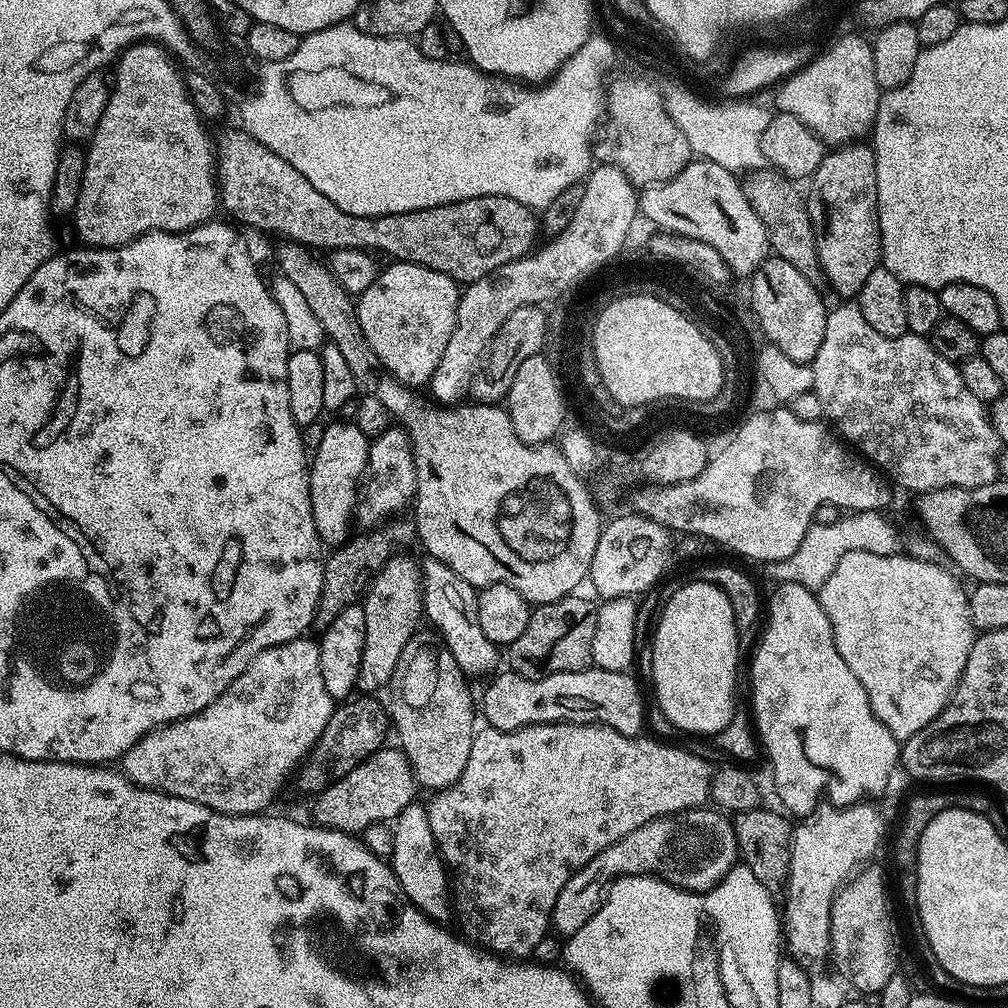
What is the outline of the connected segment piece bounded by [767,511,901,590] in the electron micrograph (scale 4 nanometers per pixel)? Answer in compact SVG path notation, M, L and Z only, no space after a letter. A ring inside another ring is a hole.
M883 511L878 512L848 512L837 515L836 519L828 524L813 523L812 527L804 532L804 537L798 542L798 550L788 558L773 560L767 565L773 581L782 584L797 584L813 590L819 590L830 578L834 566L846 554L851 552L869 552L894 556L901 551L900 536L896 528L884 517Z

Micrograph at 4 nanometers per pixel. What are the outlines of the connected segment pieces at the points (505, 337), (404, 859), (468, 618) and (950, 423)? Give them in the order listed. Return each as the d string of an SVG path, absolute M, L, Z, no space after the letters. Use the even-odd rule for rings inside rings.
M522 306L522 310L514 310L506 322L498 330L498 334L492 339L486 353L486 363L479 374L473 375L470 392L479 403L499 405L505 399L514 382L514 374L518 374L518 366L526 362L526 358L541 355L545 347L548 316L545 309L540 306Z
M420 802L407 804L391 821L391 826L394 850L390 857L390 867L400 884L403 899L419 912L425 912L431 920L447 921L447 916L450 916L450 877L430 830L427 807Z
M428 558L422 564L422 583L424 586L424 616L432 619L431 627L442 637L444 644L454 654L454 662L469 678L484 676L488 678L497 671L496 663L502 660L501 649L486 634L482 634L482 626L476 624L476 617L460 605L460 592L462 581L460 577L442 562Z
M840 302L836 309L833 307L828 313L826 334L822 338L822 346L818 346L818 354L812 359L811 366L814 374L812 386L818 394L818 398L822 398L825 417L829 421L832 419L836 423L837 429L835 428L835 431L861 457L871 461L893 485L899 486L901 484L902 487L909 488L912 494L919 494L935 488L977 488L978 486L986 486L997 479L996 457L1002 445L994 434L992 423L988 420L985 401L979 400L977 396L970 394L970 390L966 390L966 384L962 382L959 367L953 361L942 358L942 354L935 352L925 337L905 334L898 338L886 338L882 334L878 334L878 330L874 330L874 326L870 326L870 322L866 322L866 318L862 318L859 303Z

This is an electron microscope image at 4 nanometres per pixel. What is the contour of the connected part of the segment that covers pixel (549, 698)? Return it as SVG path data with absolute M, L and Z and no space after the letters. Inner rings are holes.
M595 666L581 672L559 672L531 680L511 670L497 671L487 681L484 701L478 708L489 728L518 730L531 724L605 724L623 736L638 736L644 728L644 696L628 672L611 672Z

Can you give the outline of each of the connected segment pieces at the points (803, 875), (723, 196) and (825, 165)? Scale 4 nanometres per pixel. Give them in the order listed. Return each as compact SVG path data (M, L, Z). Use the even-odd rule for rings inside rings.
M861 802L847 806L820 806L815 812L803 817L795 825L792 834L792 853L788 867L788 882L786 893L788 898L782 902L782 936L786 946L792 950L791 955L796 958L805 956L808 960L816 960L829 953L832 946L830 934L830 910L832 899L845 883L872 856L872 851L880 844L880 835L884 832L884 824L880 821L880 812L871 808L871 803Z
M703 158L693 159L687 166L676 175L673 180L666 184L653 184L643 189L644 193L638 196L638 212L644 216L649 225L668 232L677 232L680 236L698 238L706 242L706 246L714 246L718 254L722 256L722 262L726 262L729 273L733 277L751 277L753 272L758 270L761 262L768 259L770 249L768 246L768 231L766 226L754 214L754 206L746 202L743 183L738 179L737 173L726 170L714 162Z
M853 142L829 151L818 170L810 178L812 189L807 189L806 199L816 230L816 258L823 279L840 295L840 298L859 297L862 282L881 263L880 223L878 222L878 182L876 181L876 154L864 142Z

